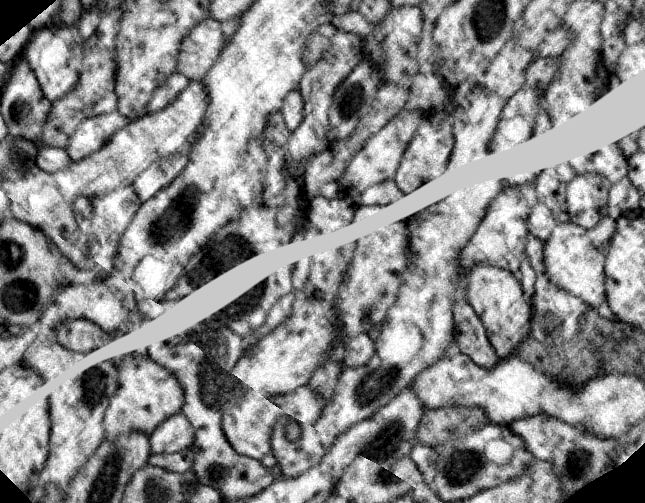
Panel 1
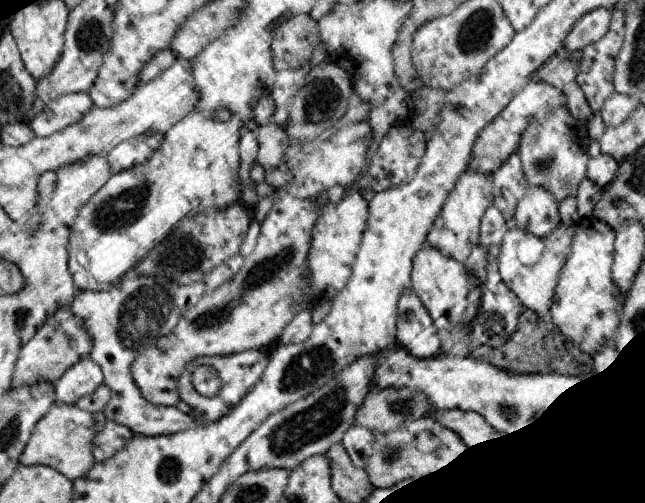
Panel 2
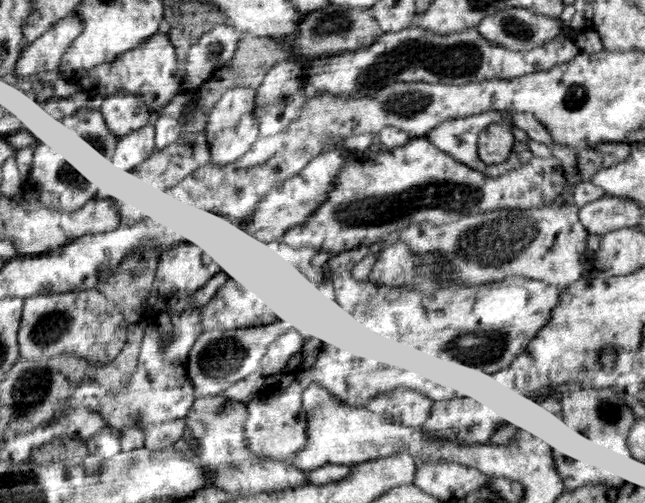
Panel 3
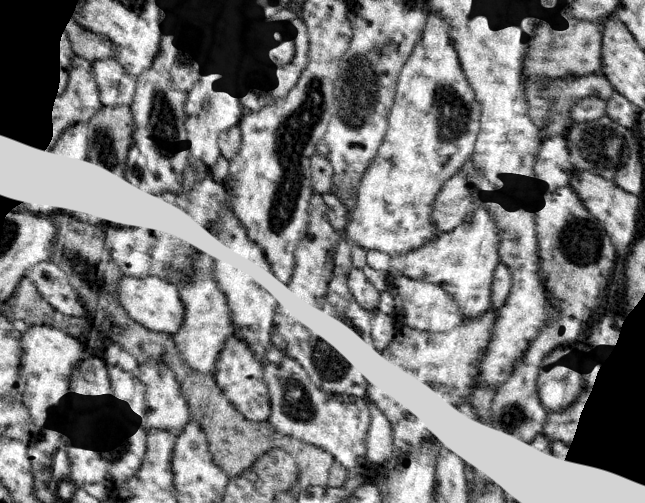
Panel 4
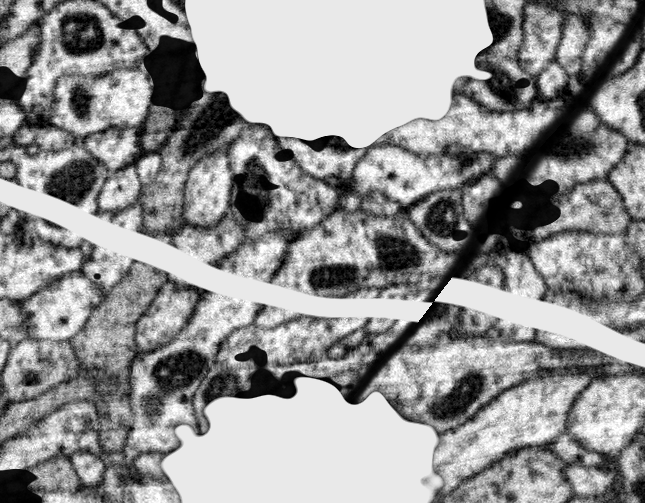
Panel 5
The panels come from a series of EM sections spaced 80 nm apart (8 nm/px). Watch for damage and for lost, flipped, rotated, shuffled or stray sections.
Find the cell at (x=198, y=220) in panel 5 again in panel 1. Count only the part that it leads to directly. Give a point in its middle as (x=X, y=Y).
(x=495, y=296)

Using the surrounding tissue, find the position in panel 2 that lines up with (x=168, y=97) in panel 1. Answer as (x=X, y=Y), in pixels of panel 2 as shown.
(x=145, y=79)

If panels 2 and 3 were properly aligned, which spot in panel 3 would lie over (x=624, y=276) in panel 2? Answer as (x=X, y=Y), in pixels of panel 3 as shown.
(x=76, y=19)

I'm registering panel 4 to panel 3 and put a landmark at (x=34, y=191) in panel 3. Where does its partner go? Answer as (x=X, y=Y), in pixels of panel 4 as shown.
(x=116, y=491)

